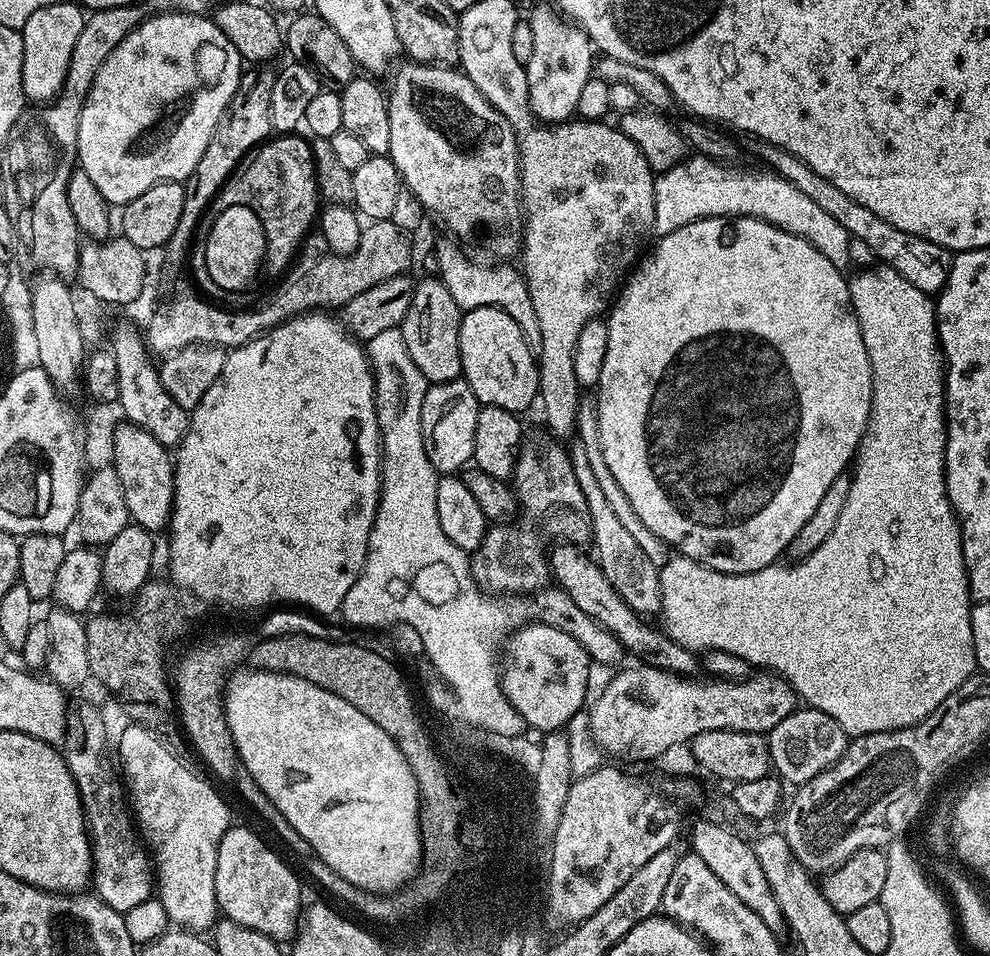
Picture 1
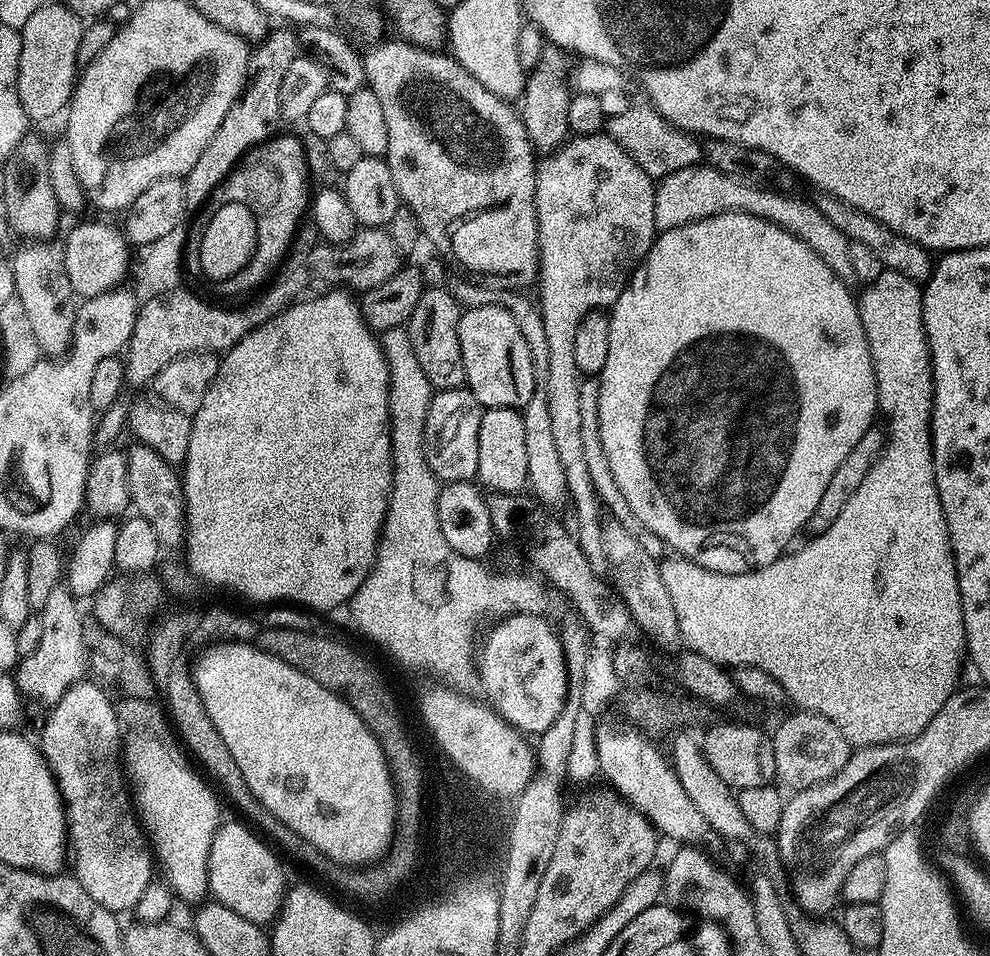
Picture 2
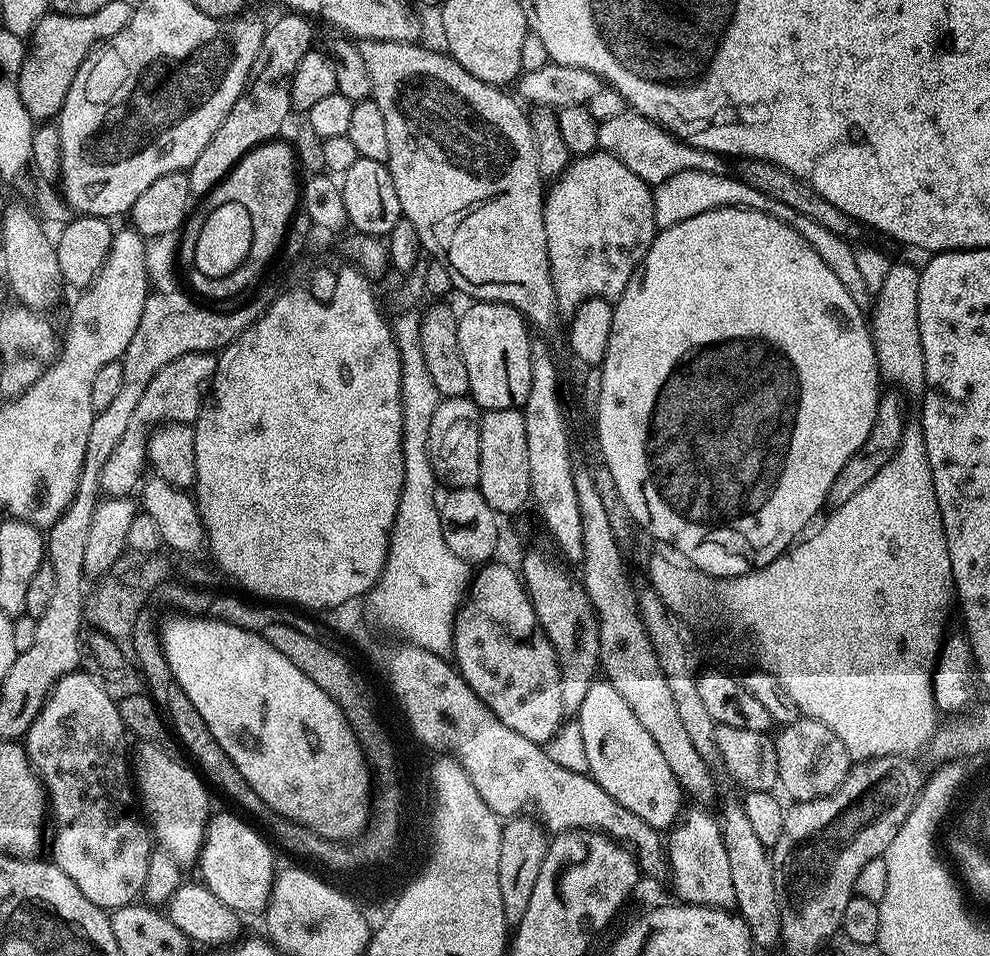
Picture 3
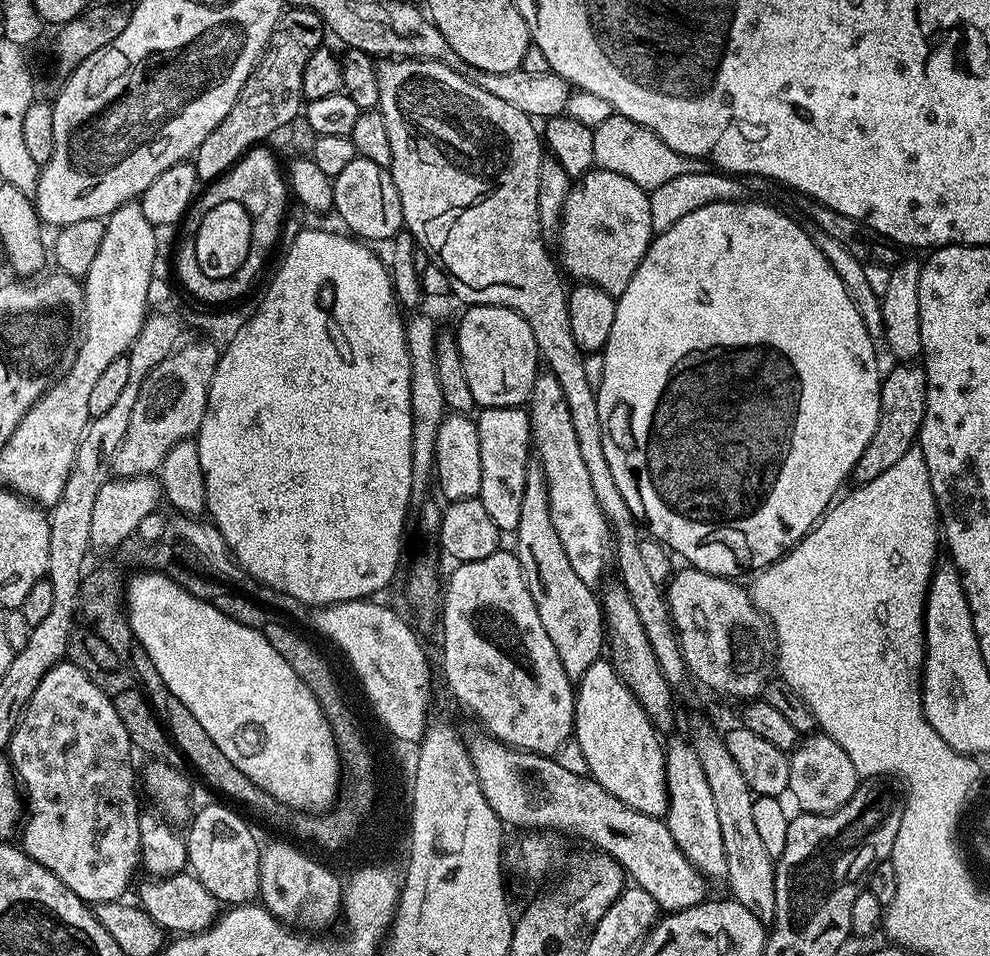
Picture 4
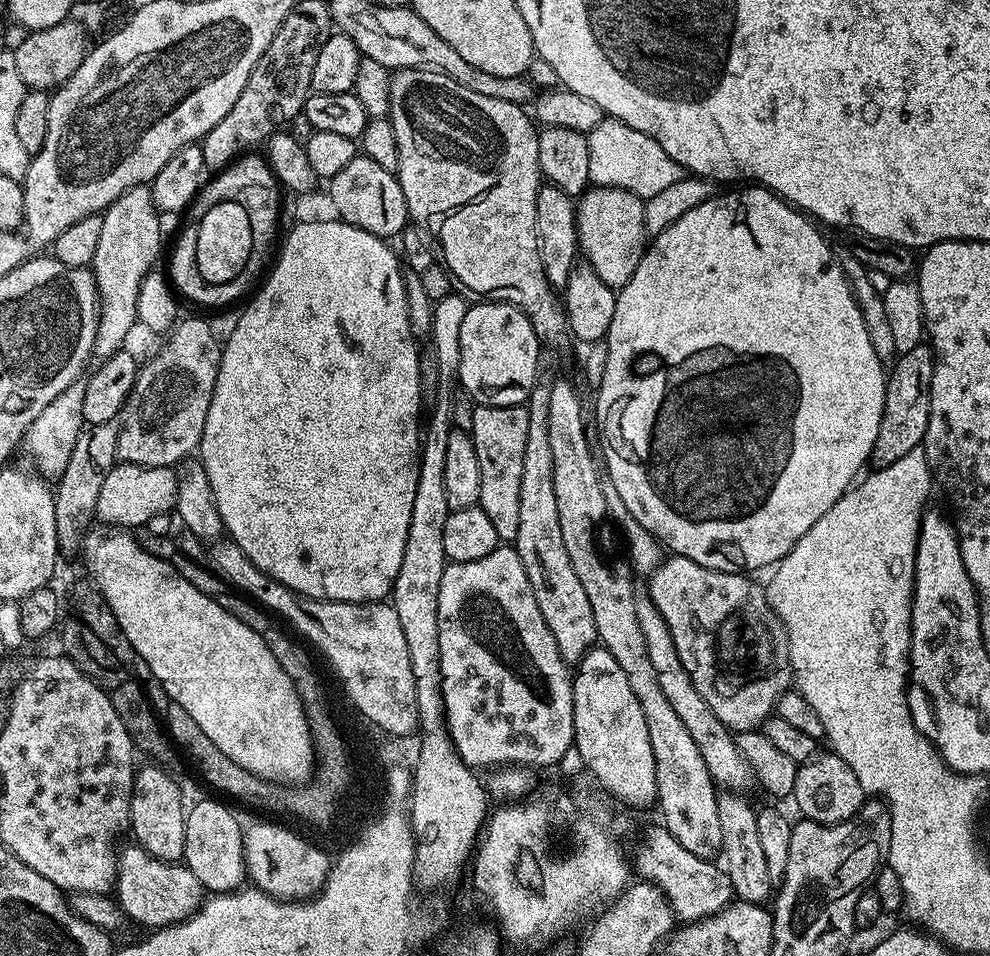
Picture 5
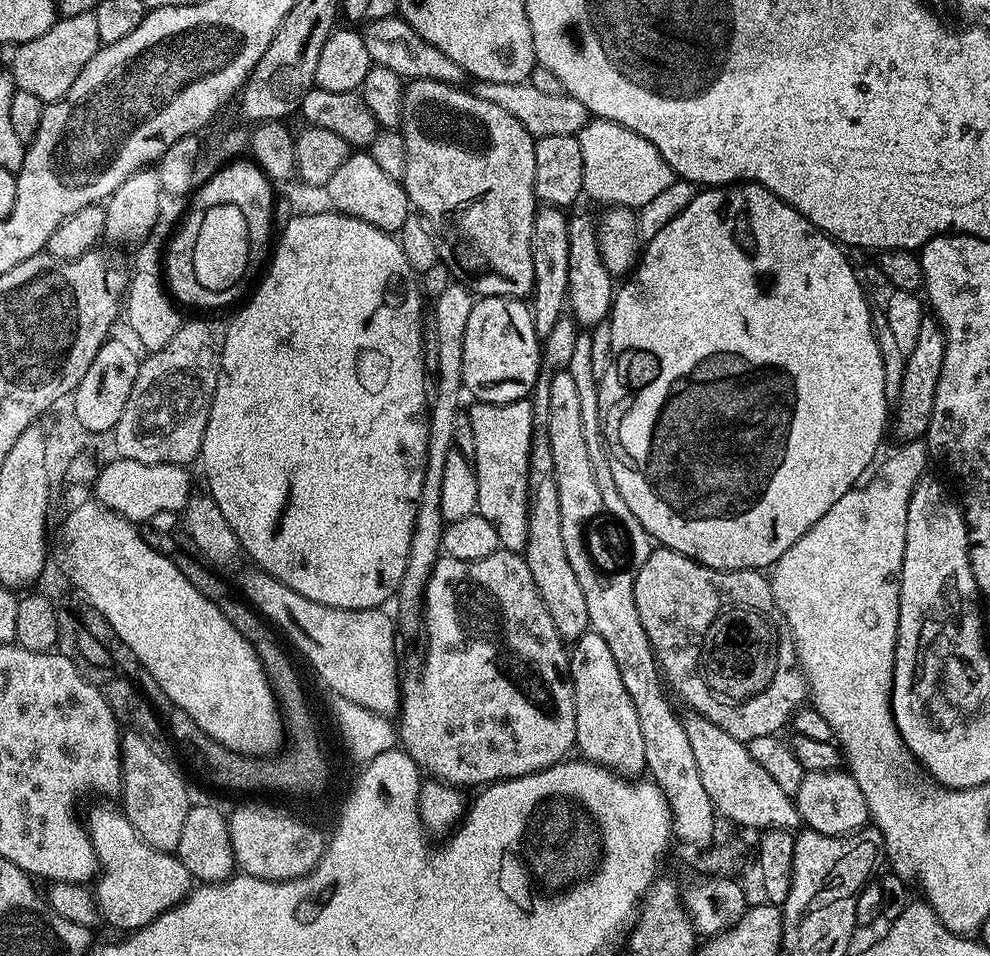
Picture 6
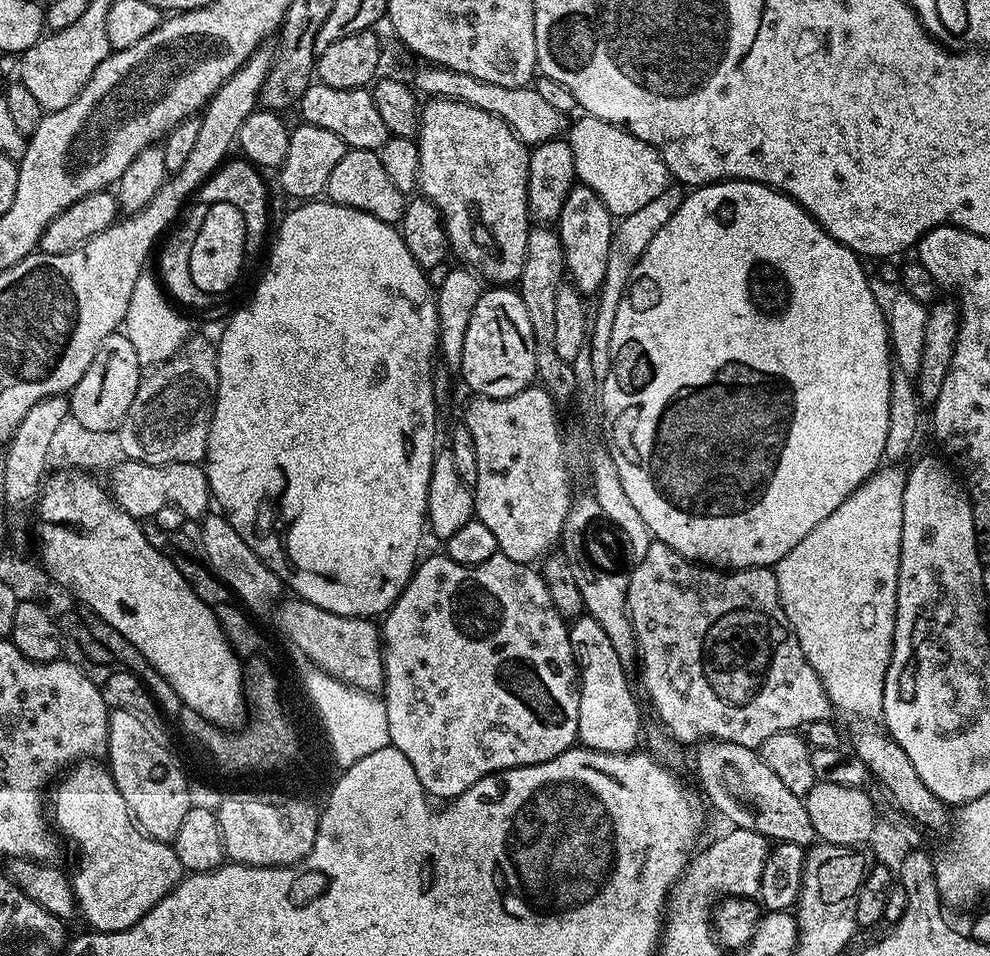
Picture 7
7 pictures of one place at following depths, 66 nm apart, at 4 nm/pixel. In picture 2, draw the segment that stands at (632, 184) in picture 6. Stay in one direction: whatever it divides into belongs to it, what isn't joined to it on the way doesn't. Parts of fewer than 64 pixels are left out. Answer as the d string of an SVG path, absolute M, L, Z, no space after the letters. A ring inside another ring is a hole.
M633 103L622 110L622 114L607 117L606 132L624 147L630 158L634 158L634 162L642 166L642 170L646 170L648 176L663 178L674 174L674 170L686 170L704 160L704 149L697 137L674 127L655 108L644 104Z

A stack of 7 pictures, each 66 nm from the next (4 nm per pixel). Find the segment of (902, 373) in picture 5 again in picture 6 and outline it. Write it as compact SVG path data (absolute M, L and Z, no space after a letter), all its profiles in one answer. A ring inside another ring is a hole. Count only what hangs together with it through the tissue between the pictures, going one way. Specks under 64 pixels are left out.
M925 315L921 323L921 330L918 333L918 340L914 344L914 348L906 354L900 399L895 401L894 404L894 424L896 420L896 436L900 439L900 442L915 441L917 439L915 436L923 437L927 433L930 414L934 410L934 390L938 390L938 378L942 374L942 358L946 358L944 332L940 329L940 322L935 316Z

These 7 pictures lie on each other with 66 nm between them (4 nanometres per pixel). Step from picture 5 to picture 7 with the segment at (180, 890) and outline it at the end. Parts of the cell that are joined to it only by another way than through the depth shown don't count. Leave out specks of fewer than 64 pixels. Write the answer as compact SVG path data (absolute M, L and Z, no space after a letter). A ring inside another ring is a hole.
M103 763L71 765L51 789L50 816L55 831L65 841L72 840L80 855L70 881L79 915L82 920L84 916L89 929L121 932L134 926L186 875L175 847L150 838L136 825L112 773Z

